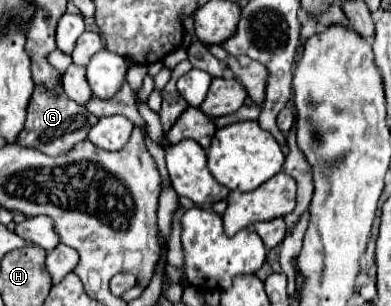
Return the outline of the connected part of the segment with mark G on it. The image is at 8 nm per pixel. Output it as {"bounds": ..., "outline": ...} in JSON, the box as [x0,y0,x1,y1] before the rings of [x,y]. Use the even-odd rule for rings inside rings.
{"bounds":[17,85,97,155],"outline":[[[37,85],[31,95],[31,101],[27,107],[27,121],[17,137],[17,143],[23,147],[41,149],[47,155],[61,155],[71,147],[75,147],[79,141],[83,141],[95,123],[97,123],[97,117],[93,117],[83,105],[67,99],[63,89],[49,91]]]}

